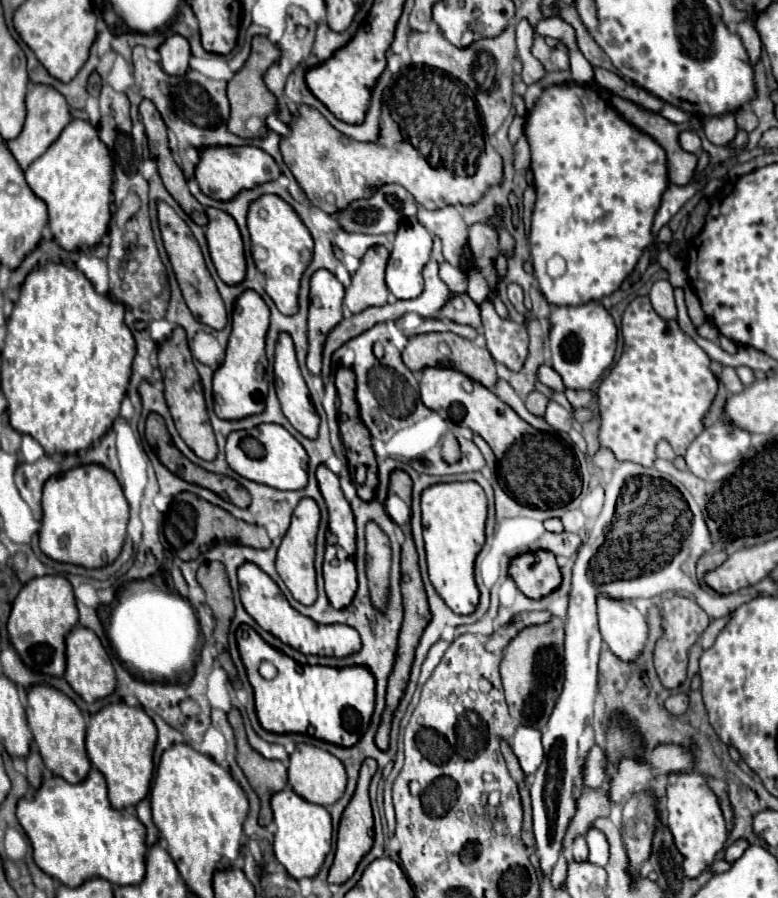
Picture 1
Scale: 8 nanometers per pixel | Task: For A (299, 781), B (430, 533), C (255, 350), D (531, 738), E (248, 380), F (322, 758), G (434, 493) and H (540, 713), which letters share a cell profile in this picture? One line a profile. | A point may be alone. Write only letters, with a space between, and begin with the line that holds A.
A F
B G
C E
D
H

